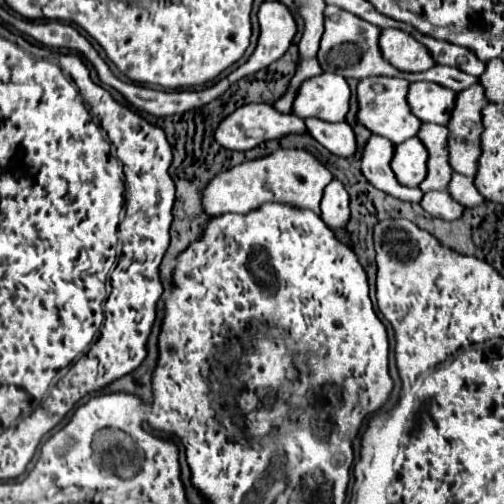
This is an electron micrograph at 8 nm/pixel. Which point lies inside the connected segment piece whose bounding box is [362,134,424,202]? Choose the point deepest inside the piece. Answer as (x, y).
(378, 154)

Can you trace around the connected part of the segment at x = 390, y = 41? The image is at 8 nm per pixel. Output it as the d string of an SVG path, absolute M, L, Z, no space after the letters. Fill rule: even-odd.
M382 30L380 44L386 60L390 60L390 64L398 66L402 72L424 72L436 66L426 46L402 30Z

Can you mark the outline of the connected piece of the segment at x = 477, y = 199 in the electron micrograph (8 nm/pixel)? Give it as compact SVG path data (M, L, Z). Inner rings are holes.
M462 174L452 176L448 192L456 202L460 202L466 208L474 208L474 206L484 202L482 194L478 192L478 188L474 184L474 178L468 178L468 176L462 176Z

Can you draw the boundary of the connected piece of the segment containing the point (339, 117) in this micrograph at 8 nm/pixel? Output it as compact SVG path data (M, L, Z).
M324 74L324 76L316 76L316 80L308 80L306 84L302 84L296 102L294 102L294 114L300 118L320 118L326 122L344 122L346 114L350 110L350 86L346 82L346 78L338 76L338 74Z

